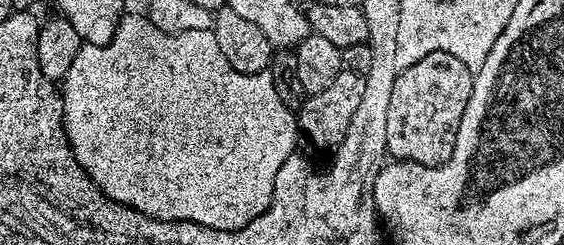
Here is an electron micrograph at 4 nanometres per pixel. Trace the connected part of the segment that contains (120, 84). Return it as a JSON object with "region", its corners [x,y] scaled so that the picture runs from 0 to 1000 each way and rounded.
{"region":[[[220,65],[211,90],[204,151],[190,188],[142,180],[137,241],[129,273],[112,310],[108,335],[112,400],[112,527],[126,592],[126,629],[137,665],[160,714],[161,743],[193,812],[225,837],[230,853],[250,861],[282,902],[340,902],[379,935],[426,935],[456,894],[489,816],[488,735],[502,690],[502,669],[516,641],[527,559],[527,478],[518,433],[505,424],[486,310],[479,294],[436,298],[413,261],[395,212],[392,176],[374,118],[363,127],[328,127],[326,135],[294,135],[259,65]]]}

